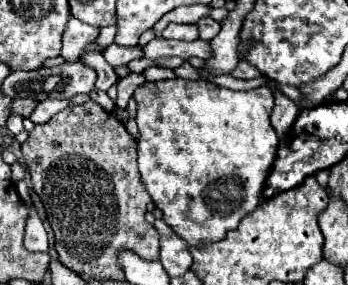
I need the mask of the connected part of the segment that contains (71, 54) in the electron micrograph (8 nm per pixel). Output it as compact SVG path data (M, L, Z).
M70 17L64 37L62 37L62 49L60 49L60 57L68 63L78 61L78 57L84 53L84 49L94 43L94 39L98 37L98 27L86 25L74 17Z

